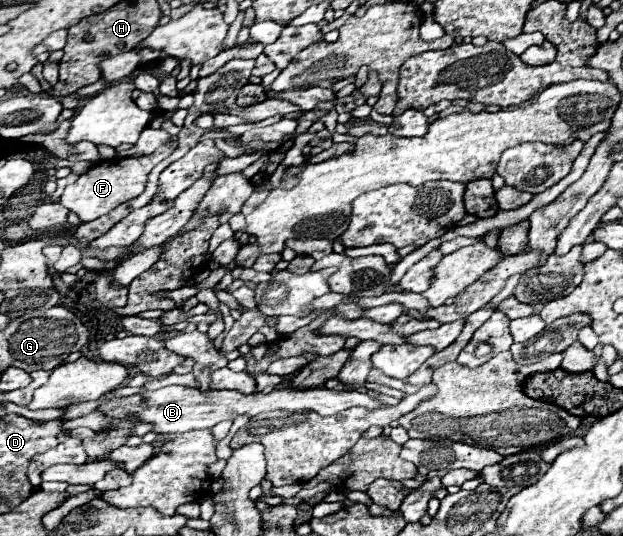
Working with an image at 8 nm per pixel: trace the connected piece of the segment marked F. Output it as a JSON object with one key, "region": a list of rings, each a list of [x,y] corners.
{"region":[[[167,145],[167,147],[159,147],[157,151],[153,151],[151,155],[143,155],[143,157],[125,157],[125,159],[109,159],[109,161],[101,161],[97,165],[93,165],[87,173],[83,173],[75,183],[67,185],[59,203],[71,211],[77,213],[77,217],[87,223],[93,221],[101,215],[107,215],[109,211],[113,211],[117,205],[139,197],[145,191],[147,185],[147,175],[149,171],[161,163],[165,157],[169,157],[173,153],[175,145]]]}

